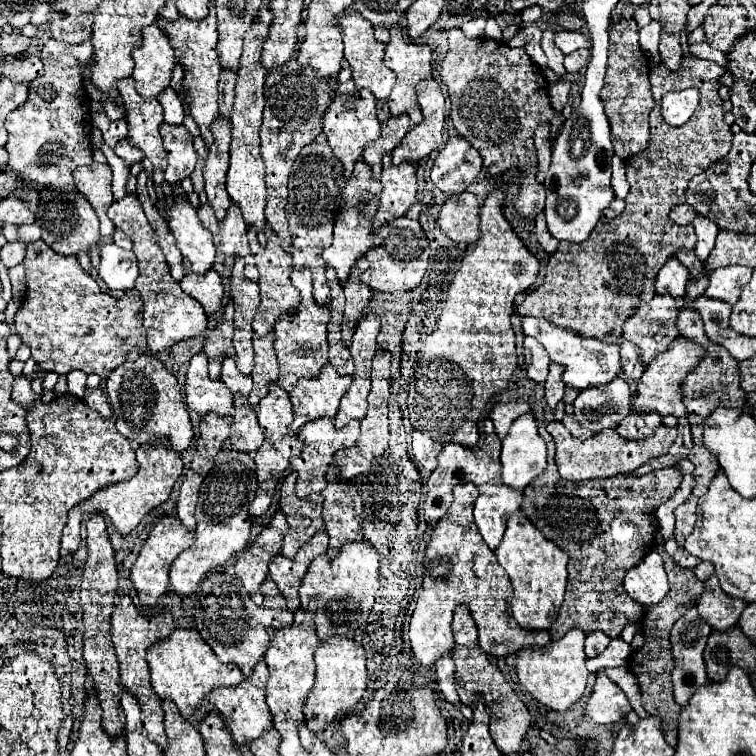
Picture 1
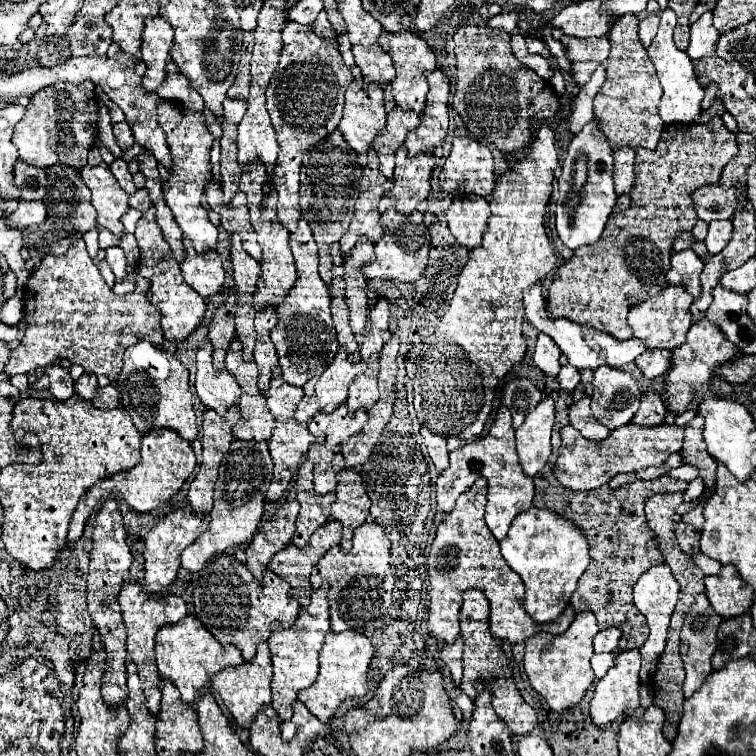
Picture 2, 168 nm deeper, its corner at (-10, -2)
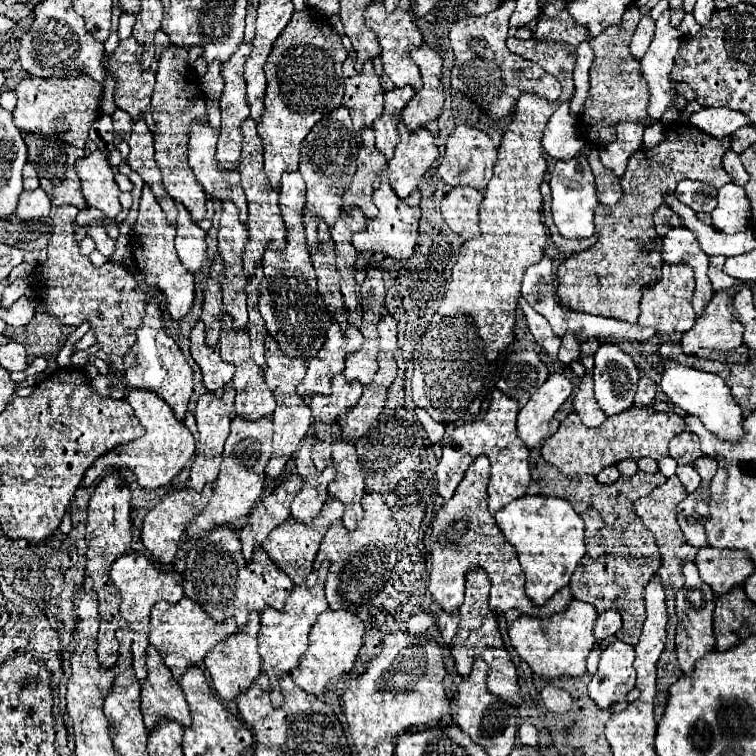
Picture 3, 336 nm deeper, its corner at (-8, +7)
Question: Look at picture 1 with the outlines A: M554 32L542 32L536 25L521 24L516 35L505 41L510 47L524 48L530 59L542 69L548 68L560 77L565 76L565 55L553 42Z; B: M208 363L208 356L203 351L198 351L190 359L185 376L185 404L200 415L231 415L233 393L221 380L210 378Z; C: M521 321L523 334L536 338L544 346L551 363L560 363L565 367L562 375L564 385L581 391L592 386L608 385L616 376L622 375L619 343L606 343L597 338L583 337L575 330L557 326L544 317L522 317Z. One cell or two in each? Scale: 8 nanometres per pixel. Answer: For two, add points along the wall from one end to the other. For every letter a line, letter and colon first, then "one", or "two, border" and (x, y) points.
A: two, border (543, 32), (540, 46), (546, 58), (547, 67)
B: one
C: one

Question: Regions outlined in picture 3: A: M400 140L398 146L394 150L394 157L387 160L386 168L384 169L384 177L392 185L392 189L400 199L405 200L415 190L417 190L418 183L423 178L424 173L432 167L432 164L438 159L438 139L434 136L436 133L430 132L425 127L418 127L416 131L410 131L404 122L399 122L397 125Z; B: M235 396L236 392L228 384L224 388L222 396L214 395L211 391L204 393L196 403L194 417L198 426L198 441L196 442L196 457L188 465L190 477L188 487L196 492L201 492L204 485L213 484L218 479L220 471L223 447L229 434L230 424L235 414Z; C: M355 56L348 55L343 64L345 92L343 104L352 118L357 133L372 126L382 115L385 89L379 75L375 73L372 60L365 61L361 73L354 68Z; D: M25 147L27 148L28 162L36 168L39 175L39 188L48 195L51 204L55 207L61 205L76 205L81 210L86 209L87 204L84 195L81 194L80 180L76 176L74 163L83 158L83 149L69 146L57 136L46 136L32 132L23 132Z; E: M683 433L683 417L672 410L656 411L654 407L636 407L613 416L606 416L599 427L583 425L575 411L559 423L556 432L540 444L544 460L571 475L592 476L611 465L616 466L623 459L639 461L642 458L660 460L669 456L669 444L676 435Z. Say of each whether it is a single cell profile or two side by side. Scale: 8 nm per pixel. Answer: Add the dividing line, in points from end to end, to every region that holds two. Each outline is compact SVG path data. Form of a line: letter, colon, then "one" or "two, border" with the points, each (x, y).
A: one
B: one
C: one
D: one
E: one

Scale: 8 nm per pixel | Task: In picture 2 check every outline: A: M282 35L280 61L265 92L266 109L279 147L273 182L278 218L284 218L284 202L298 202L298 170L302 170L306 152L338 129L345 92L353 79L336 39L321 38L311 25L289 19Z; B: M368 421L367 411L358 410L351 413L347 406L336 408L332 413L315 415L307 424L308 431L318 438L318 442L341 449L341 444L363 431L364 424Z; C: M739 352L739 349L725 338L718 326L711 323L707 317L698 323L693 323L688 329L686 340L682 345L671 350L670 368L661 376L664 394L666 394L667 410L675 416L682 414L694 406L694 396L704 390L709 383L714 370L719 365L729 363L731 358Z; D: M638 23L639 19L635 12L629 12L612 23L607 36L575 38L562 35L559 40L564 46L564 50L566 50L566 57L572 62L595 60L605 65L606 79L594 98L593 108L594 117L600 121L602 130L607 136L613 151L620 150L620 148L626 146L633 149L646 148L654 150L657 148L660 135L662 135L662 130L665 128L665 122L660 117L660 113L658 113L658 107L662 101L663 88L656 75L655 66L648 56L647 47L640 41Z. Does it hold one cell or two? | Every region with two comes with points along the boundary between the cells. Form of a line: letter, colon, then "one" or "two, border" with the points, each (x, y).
A: one
B: one
C: one
D: two, border (607, 36), (610, 47), (604, 64)

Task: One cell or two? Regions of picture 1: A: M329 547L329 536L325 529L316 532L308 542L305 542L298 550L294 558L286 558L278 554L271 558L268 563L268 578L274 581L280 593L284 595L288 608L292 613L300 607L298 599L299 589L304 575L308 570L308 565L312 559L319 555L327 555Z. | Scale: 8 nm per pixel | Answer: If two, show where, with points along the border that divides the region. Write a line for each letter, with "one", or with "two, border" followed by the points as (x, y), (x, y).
A: one

